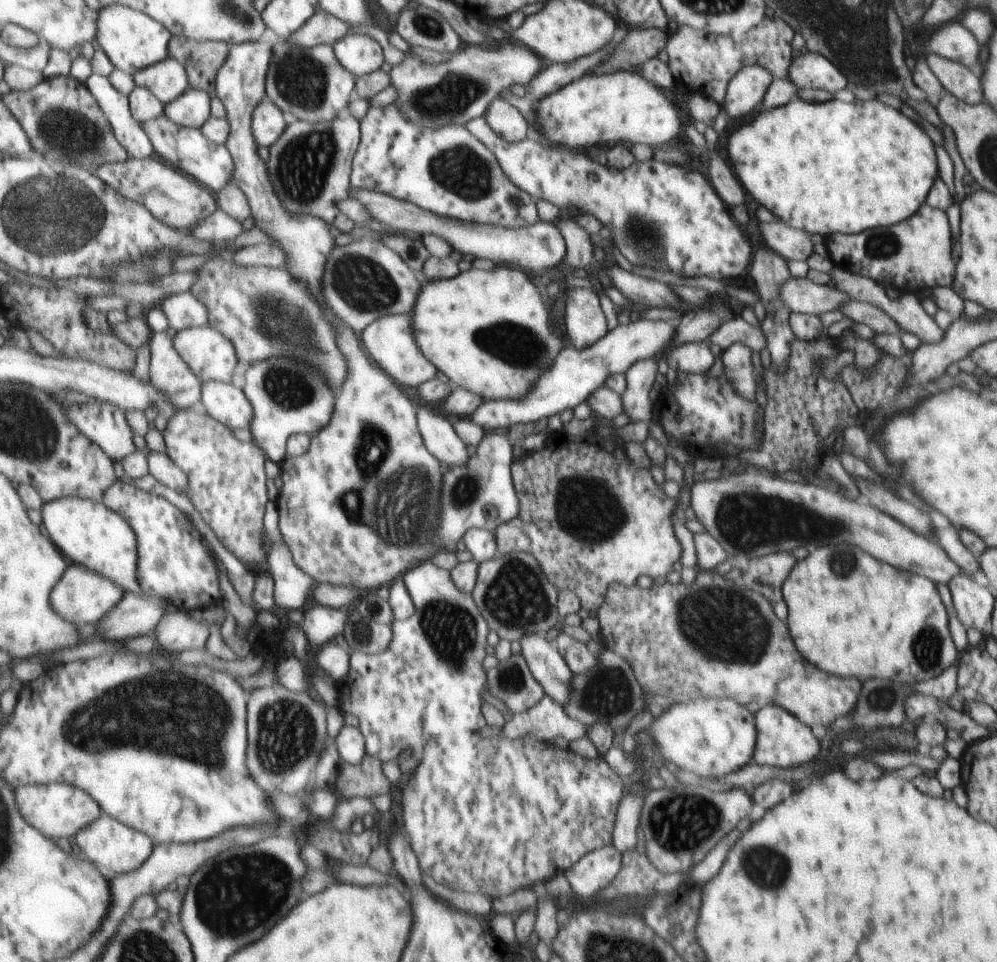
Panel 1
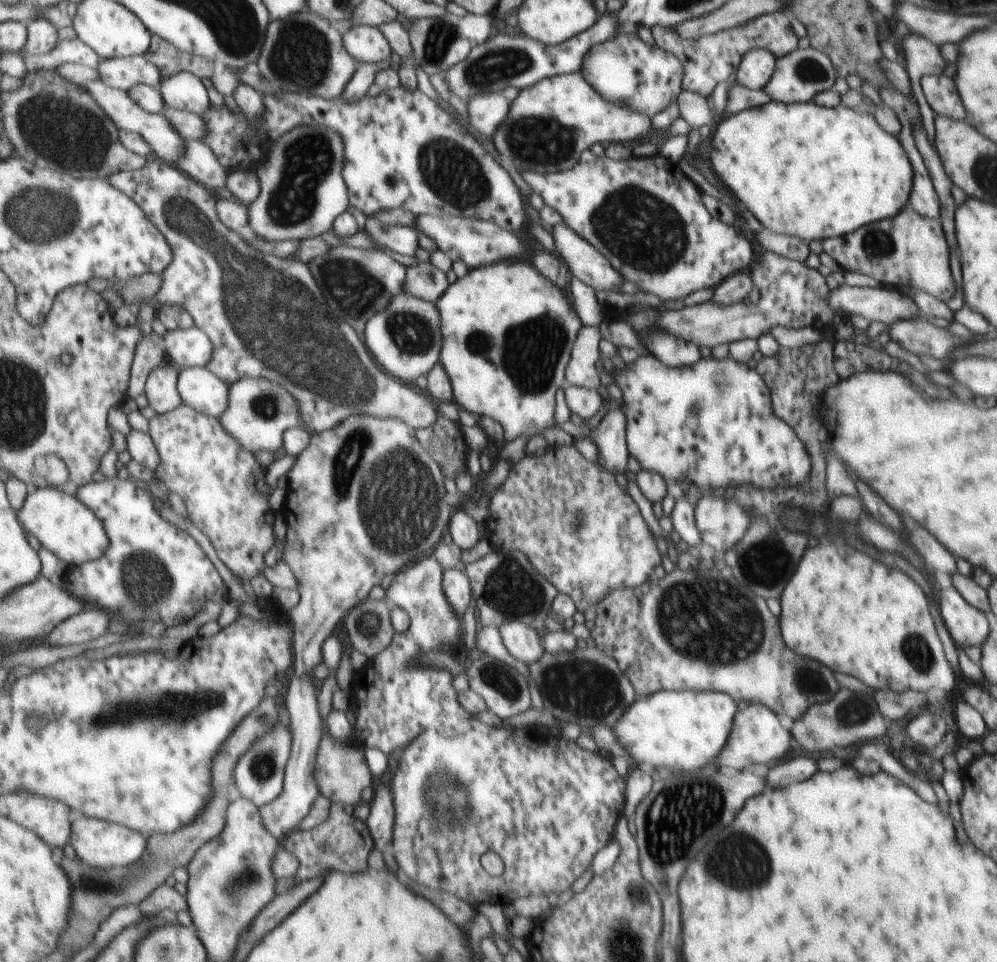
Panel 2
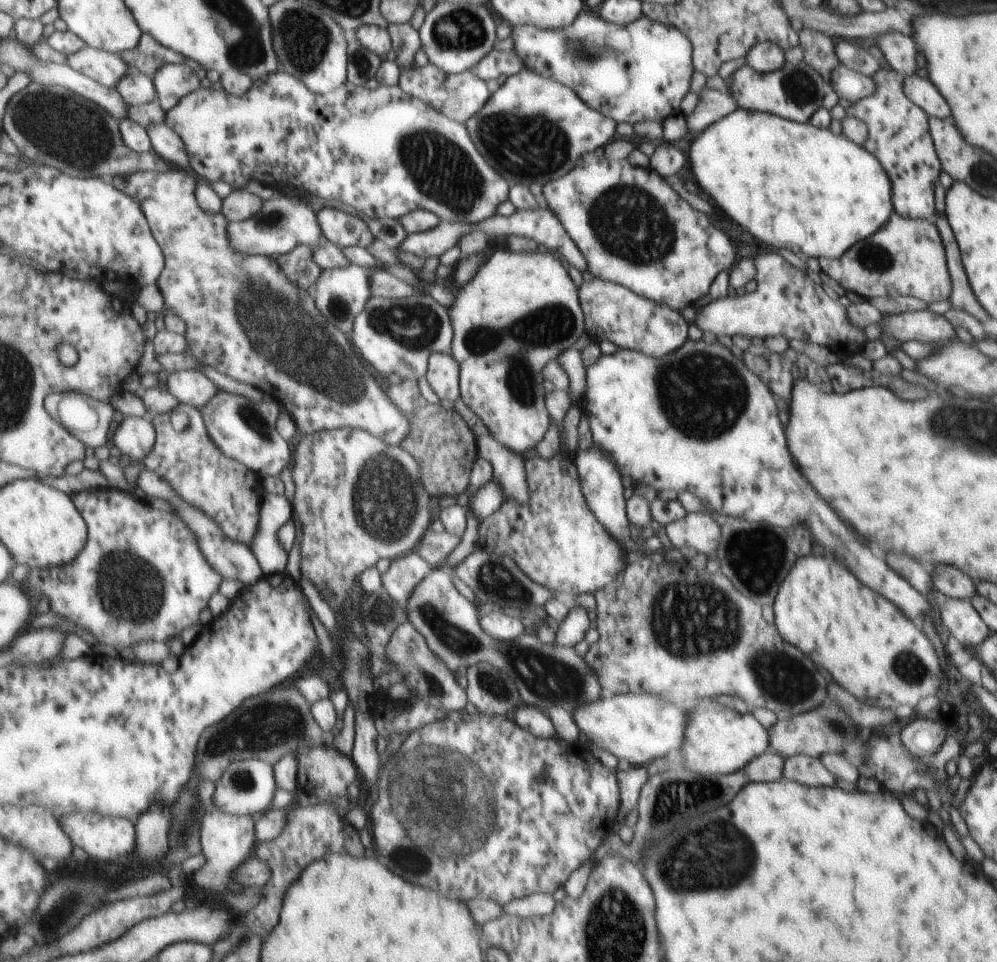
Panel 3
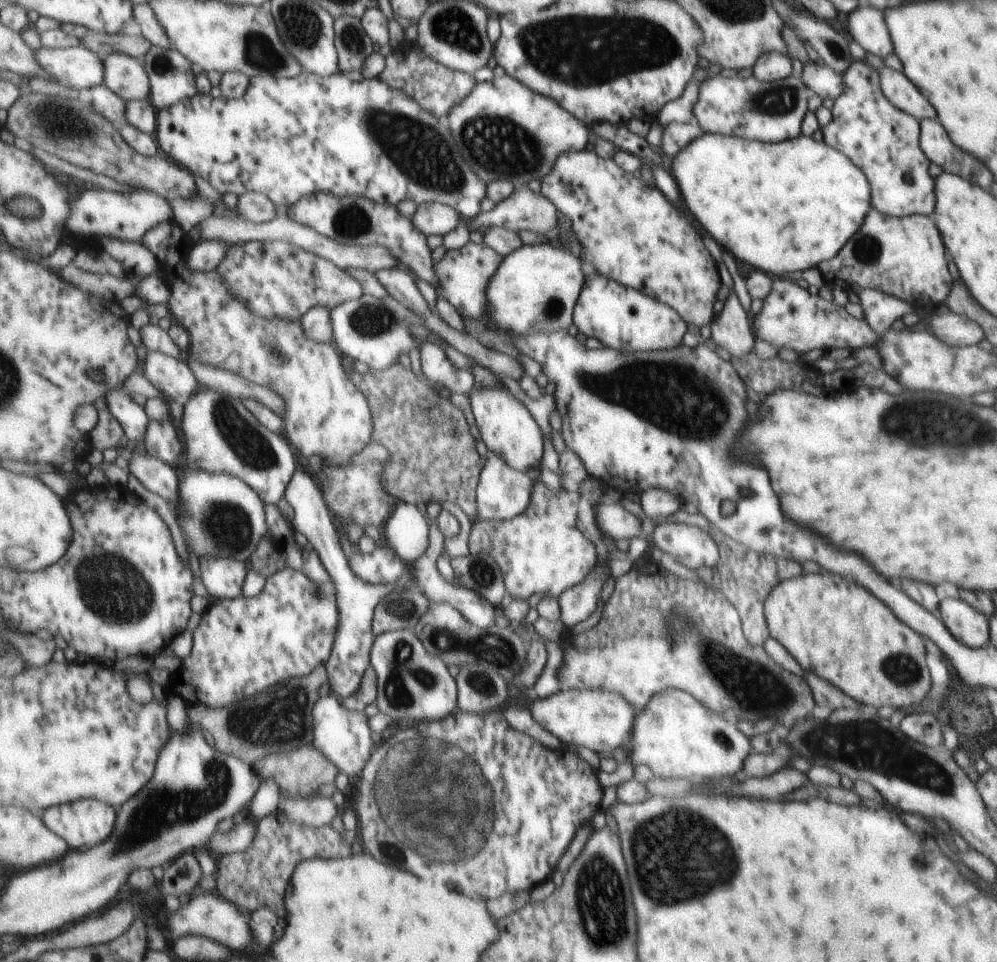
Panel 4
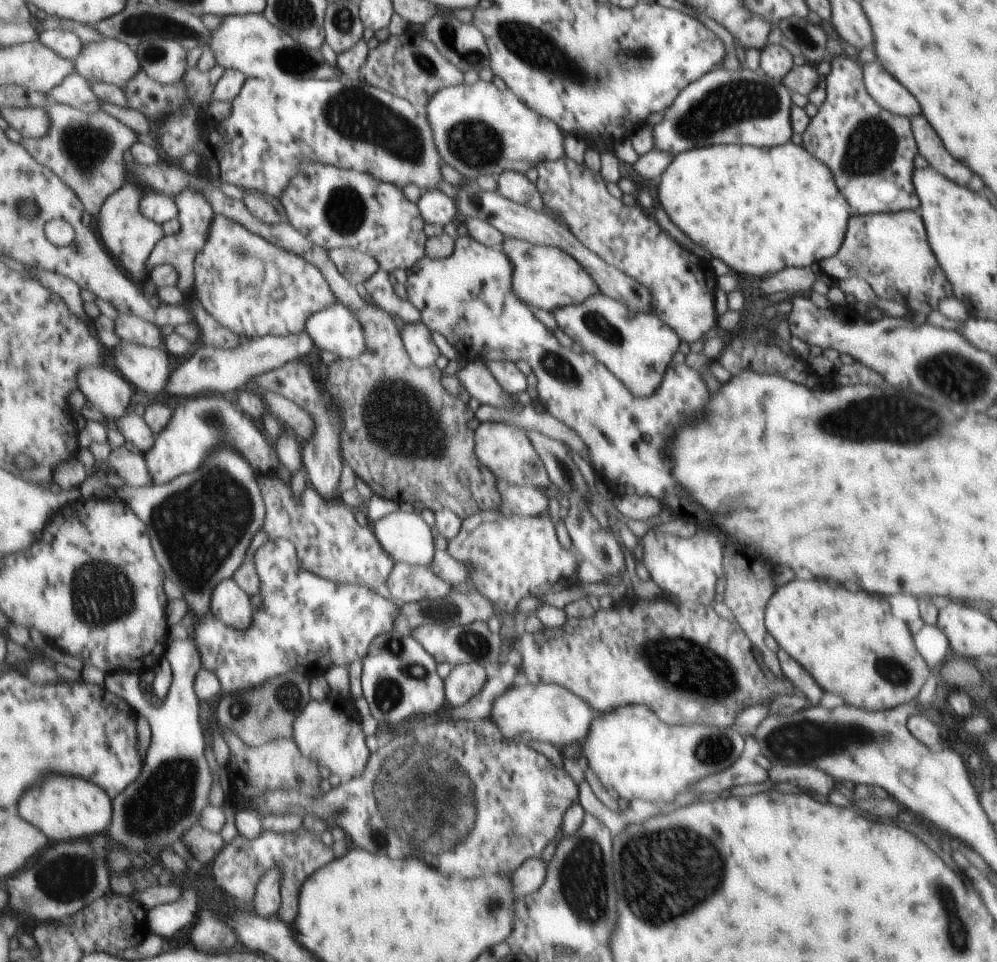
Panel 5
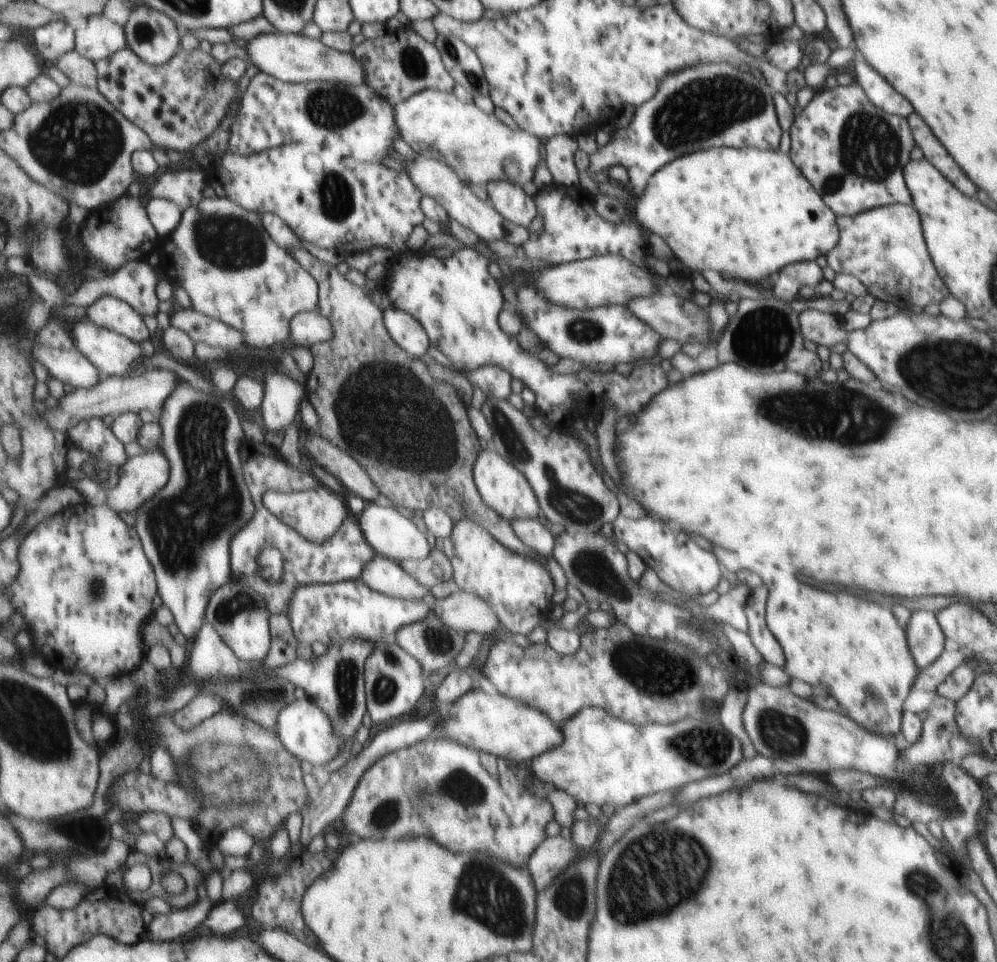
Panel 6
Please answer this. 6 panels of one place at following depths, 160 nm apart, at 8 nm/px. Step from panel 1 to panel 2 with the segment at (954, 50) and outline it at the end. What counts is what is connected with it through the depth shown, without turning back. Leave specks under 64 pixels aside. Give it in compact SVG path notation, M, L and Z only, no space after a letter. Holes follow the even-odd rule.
M906 34L901 44L901 52L905 58L905 68L909 74L909 84L911 85L911 94L915 98L920 118L931 146L935 146L935 129L933 128L934 114L929 104L925 102L920 86L921 76L933 74L939 68L943 68L943 60L937 52L935 46L927 44L927 40L917 38L915 34Z

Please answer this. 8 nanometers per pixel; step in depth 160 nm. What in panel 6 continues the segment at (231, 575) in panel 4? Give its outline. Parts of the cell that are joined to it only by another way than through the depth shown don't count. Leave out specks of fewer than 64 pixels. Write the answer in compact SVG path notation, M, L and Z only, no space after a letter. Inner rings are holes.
M229 582L223 588L219 588L219 592L211 595L206 608L205 622L216 628L227 646L232 648L241 660L255 663L265 660L271 650L271 628L269 628L271 614L265 595L255 588Z

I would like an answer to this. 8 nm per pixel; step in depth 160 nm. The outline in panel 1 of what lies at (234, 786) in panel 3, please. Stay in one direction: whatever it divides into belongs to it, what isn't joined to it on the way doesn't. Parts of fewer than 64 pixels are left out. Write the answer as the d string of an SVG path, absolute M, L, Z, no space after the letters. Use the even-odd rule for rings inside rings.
M276 680L271 686L254 690L252 695L249 694L249 700L251 700L251 704L249 704L249 744L246 758L248 772L267 793L282 792L295 796L295 794L305 792L305 788L312 784L313 772L315 772L317 760L319 760L318 754L325 748L328 705L320 696L317 696L317 700L313 700L313 694L309 694L307 691L289 690Z

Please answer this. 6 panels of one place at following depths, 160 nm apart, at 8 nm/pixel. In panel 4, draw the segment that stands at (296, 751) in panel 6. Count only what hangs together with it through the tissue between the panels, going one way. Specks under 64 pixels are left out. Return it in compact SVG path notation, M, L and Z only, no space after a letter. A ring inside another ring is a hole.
M331 694L321 697L314 706L314 744L330 761L335 762L338 768L347 774L349 782L357 782L361 773L364 771L366 764L369 762L371 755L373 754L376 742L372 737L372 726L370 725L370 717L367 717L364 711L349 710L347 706L344 706L341 700L341 696Z

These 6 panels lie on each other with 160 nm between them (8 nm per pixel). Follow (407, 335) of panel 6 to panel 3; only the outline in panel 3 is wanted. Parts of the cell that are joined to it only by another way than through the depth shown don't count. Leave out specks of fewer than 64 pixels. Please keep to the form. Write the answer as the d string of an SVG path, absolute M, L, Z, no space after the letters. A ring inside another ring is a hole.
M434 352L428 360L426 378L430 388L439 399L459 400L460 391L460 364L452 353Z

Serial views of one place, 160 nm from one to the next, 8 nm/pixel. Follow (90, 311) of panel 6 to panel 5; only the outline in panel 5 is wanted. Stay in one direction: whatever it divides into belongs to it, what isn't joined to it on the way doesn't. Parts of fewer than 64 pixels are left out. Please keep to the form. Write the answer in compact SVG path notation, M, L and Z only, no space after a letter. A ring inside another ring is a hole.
M119 312L117 314L113 321L114 330L121 340L151 348L164 348L164 337L159 325L132 314Z

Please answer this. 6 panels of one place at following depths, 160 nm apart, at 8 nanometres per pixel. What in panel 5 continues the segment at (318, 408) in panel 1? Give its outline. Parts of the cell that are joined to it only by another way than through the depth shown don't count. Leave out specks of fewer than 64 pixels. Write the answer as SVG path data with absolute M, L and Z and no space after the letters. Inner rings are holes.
M213 396L199 400L181 398L169 426L156 436L150 451L143 452L152 482L167 484L183 473L196 471L216 451L216 446L223 443L237 447L250 460L255 474L261 470L260 474L269 475L269 470L279 466L276 448L269 444L269 439L259 432L249 418L245 418L233 396Z

